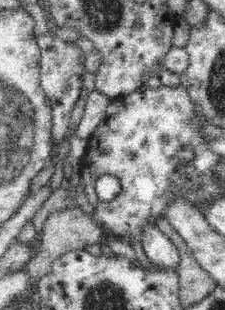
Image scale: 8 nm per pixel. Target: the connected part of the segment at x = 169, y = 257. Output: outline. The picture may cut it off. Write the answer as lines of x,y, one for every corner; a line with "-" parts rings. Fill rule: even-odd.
146,225
142,231
141,245
149,261
166,269
177,269
180,261
178,249
156,225

